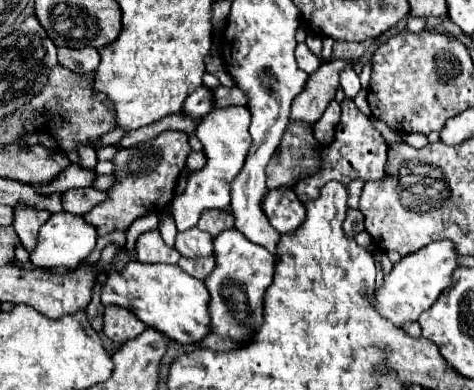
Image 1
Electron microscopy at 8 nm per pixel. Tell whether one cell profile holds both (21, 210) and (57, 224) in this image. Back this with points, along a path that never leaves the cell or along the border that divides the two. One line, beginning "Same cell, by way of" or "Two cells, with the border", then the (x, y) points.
Two cells, with the border (29, 251), (33, 250), (36, 246), (38, 231), (51, 217), (51, 213)

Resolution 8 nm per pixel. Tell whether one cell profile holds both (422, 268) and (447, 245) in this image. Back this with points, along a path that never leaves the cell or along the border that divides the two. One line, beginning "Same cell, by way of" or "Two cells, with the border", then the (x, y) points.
Same cell, by way of (434, 258)

